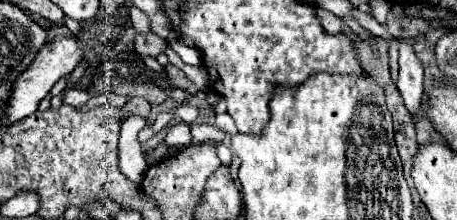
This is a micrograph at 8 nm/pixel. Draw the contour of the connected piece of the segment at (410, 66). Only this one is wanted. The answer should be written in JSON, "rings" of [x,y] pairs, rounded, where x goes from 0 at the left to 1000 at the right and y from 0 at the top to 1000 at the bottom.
{"rings":[[[877,200],[873,209],[873,364],[869,400],[877,418],[882,473],[899,527],[921,500],[930,391],[926,391],[926,300],[912,273],[904,218]]]}

